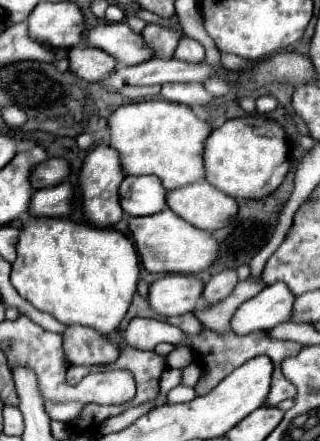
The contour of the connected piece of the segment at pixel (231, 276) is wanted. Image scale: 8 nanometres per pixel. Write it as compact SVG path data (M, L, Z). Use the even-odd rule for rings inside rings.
M225 269L213 275L203 289L203 303L209 307L221 303L225 297L231 295L235 285L237 285L237 273L233 269Z

